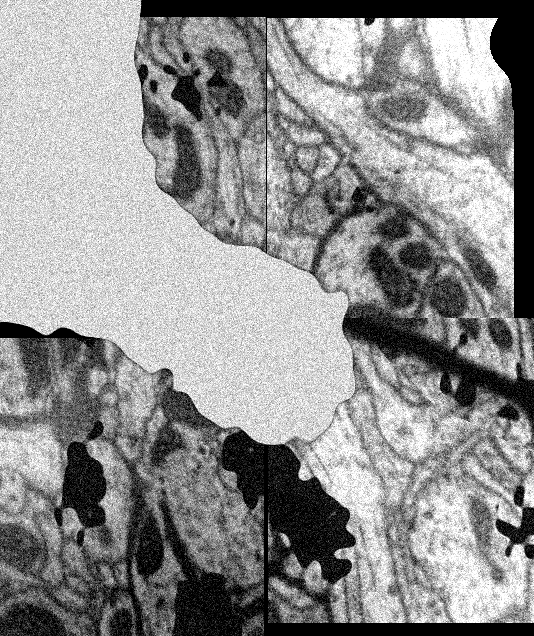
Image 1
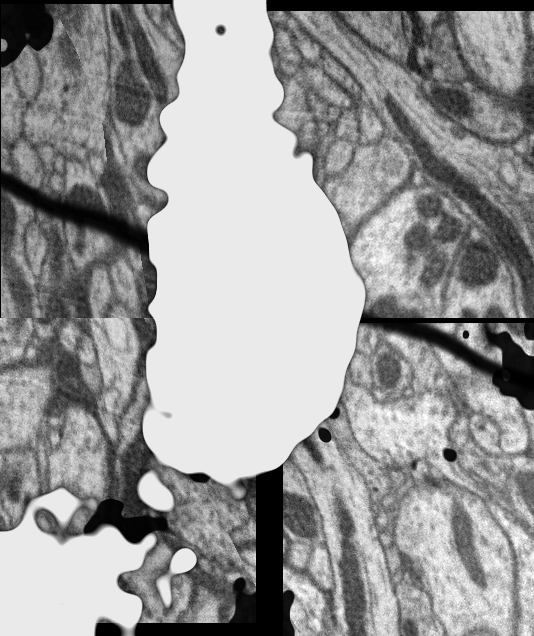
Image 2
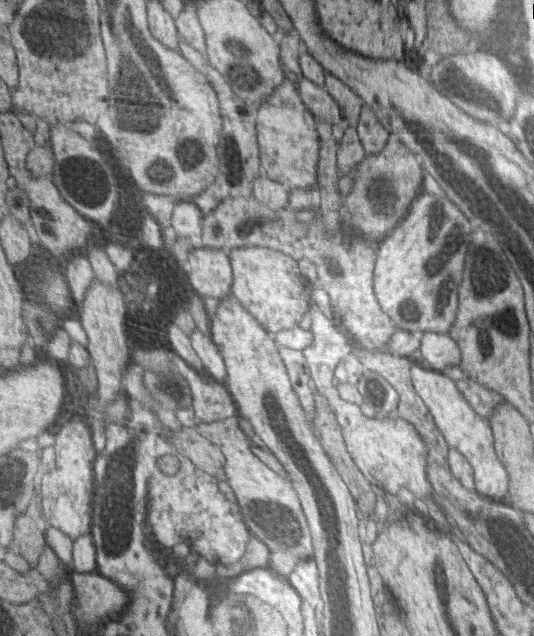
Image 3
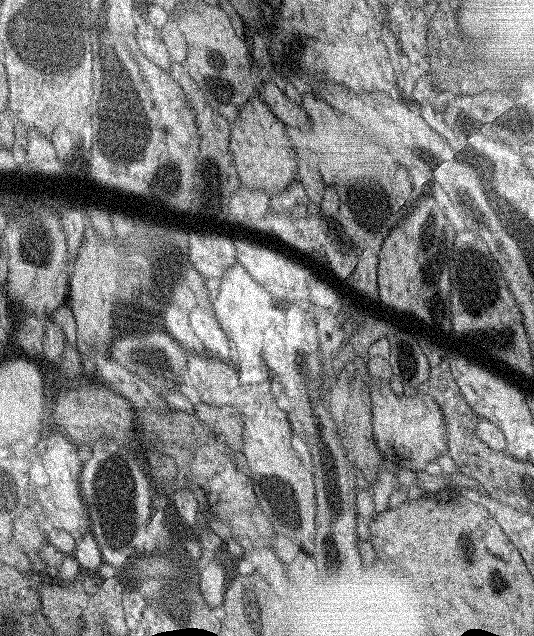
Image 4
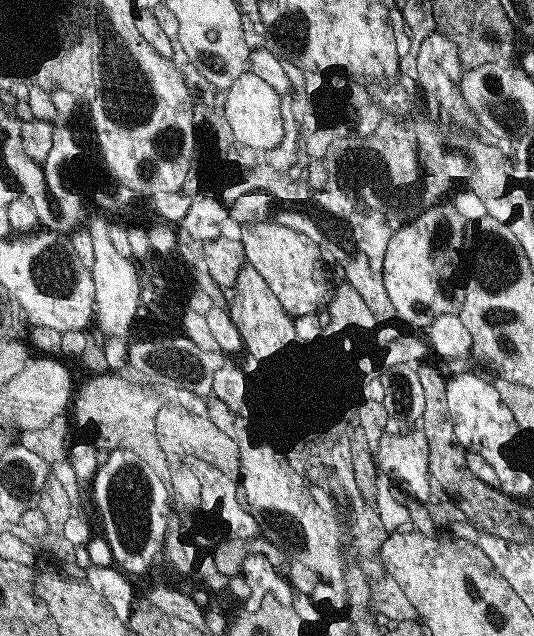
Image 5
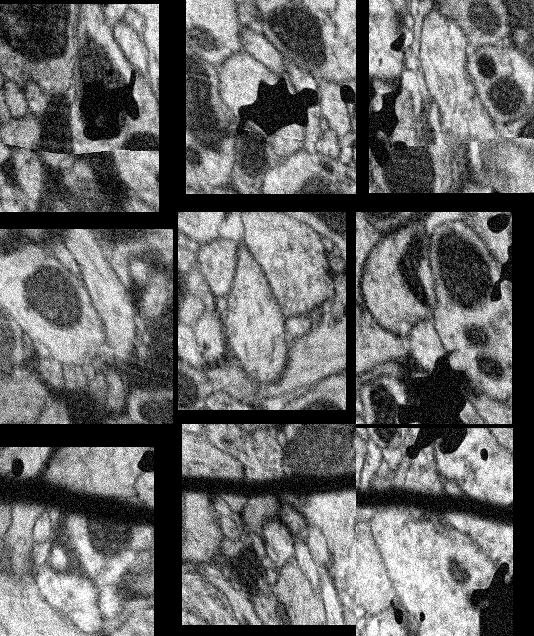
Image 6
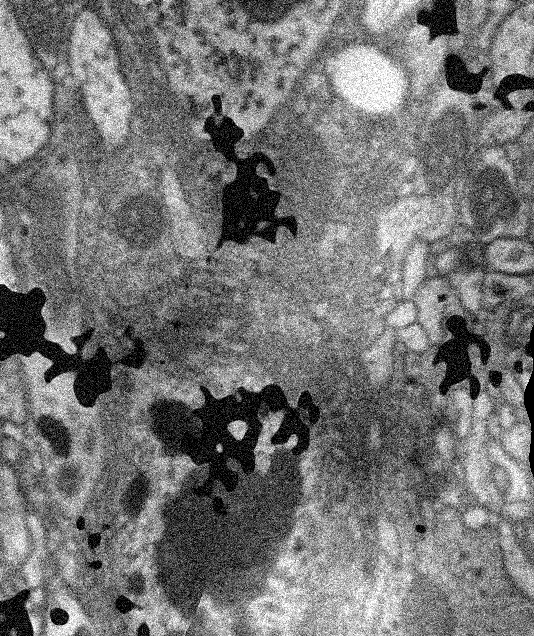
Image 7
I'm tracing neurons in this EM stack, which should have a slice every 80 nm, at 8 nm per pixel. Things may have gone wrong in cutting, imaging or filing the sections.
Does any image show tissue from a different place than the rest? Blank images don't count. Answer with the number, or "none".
7

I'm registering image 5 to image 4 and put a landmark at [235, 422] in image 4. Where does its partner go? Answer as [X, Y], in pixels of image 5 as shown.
[238, 457]

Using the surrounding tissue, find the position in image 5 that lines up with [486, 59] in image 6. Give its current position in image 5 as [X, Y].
[494, 77]

